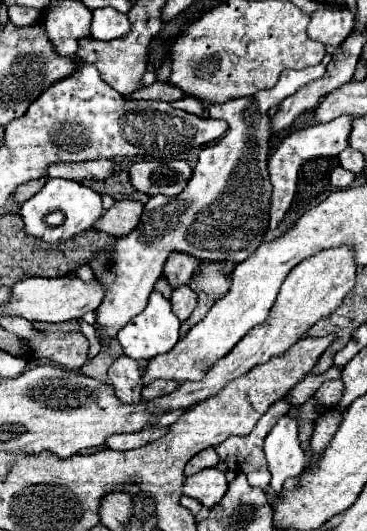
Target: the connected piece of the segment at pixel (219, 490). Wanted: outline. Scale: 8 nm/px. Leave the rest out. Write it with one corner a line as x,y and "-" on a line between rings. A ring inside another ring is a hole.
206,468
200,470
194,476
188,476
184,482
182,492
194,500
198,500
202,506
212,508
216,506
222,496
228,490
228,480
224,476
224,472
216,470
216,468

